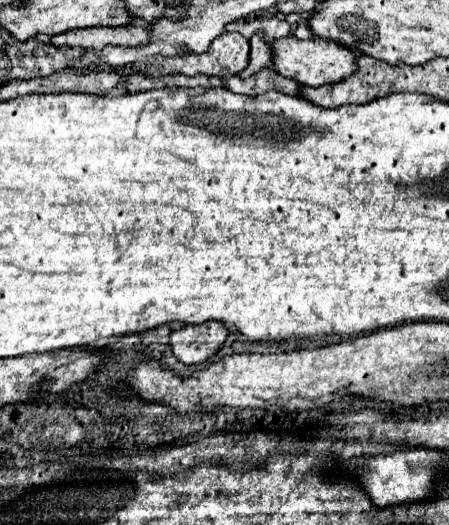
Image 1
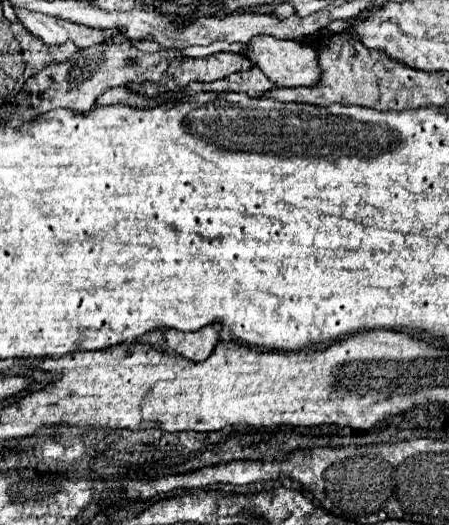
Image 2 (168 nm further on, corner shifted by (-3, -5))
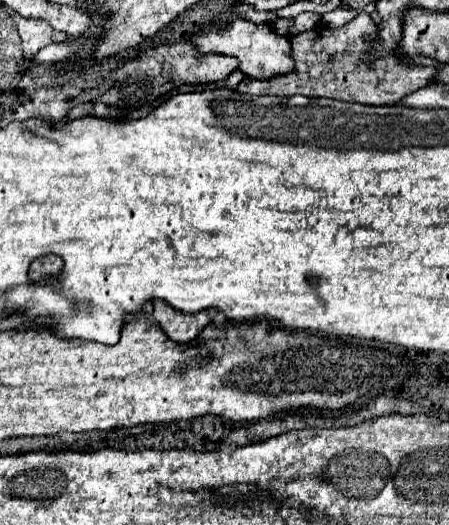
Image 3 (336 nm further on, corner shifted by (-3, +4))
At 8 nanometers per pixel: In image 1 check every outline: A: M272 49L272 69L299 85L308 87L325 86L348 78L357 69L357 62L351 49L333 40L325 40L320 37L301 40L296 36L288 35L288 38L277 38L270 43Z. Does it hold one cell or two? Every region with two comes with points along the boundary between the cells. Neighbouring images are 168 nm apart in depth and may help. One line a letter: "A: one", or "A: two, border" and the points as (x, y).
A: one

